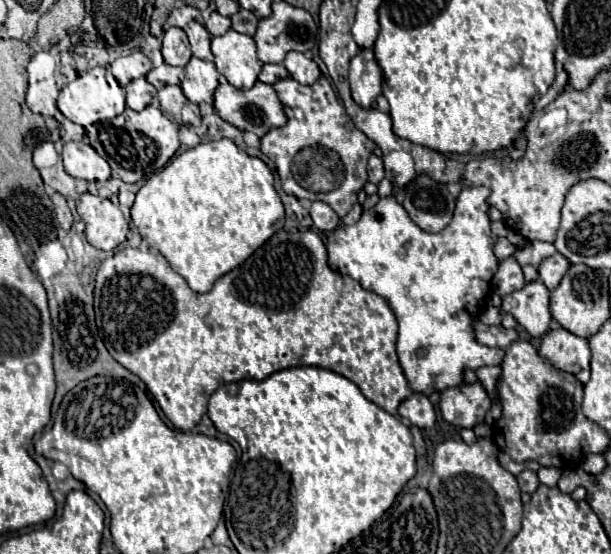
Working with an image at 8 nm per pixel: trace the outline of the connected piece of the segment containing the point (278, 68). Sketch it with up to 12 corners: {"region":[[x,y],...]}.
{"region":[[264,64],[258,80],[276,84],[288,78],[284,64]]}

